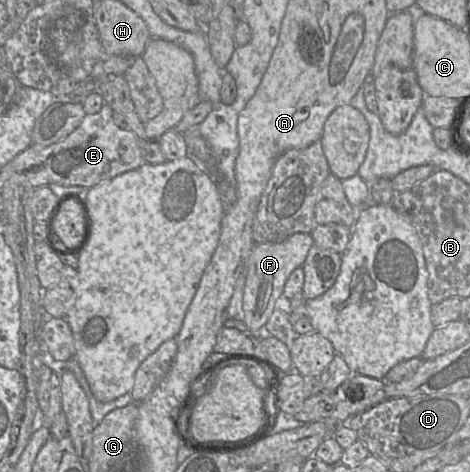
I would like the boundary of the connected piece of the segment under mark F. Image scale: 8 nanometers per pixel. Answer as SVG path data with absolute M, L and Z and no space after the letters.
M295 233L280 242L255 244L248 259L245 281L242 320L253 332L262 332L263 326L277 307L290 274L302 267L310 248L314 245L311 233Z

